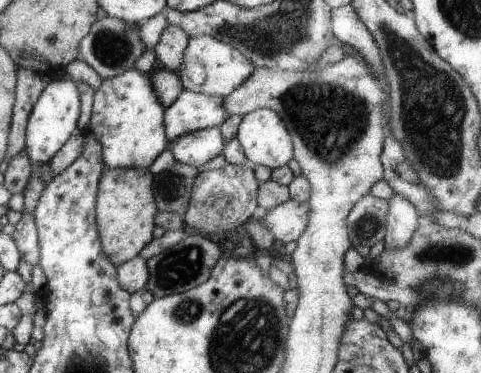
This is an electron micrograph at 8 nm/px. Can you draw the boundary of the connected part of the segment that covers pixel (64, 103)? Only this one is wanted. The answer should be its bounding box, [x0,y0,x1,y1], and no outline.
[26,76,81,164]

